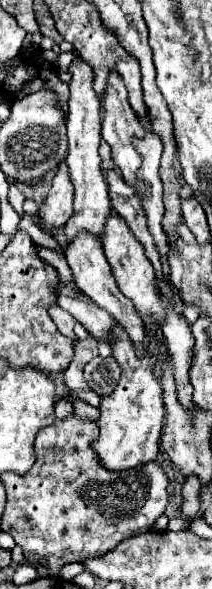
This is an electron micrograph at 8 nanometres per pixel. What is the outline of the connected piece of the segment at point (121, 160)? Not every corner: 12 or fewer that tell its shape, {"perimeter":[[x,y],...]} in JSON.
{"perimeter":[[119,74],[101,96],[103,140],[129,184],[141,166],[131,140],[143,136]]}

